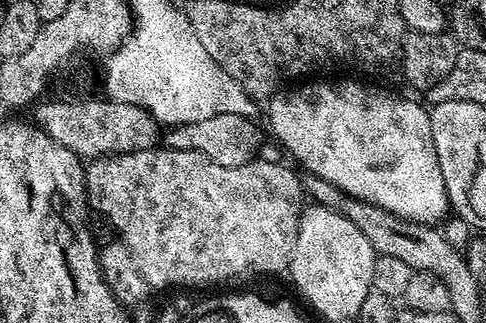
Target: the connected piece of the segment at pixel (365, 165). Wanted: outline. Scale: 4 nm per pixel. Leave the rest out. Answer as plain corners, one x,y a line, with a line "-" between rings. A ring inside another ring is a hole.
316,80
272,94
267,105
269,104
268,121
272,124
273,135
314,176
337,185
342,192
348,193
344,195
349,198
377,205
379,209
390,211
405,221
416,221
420,225
435,226
443,222
449,216
448,181
440,166
442,158
436,147
429,110
424,110
416,101
395,97
384,89
371,89
360,81

